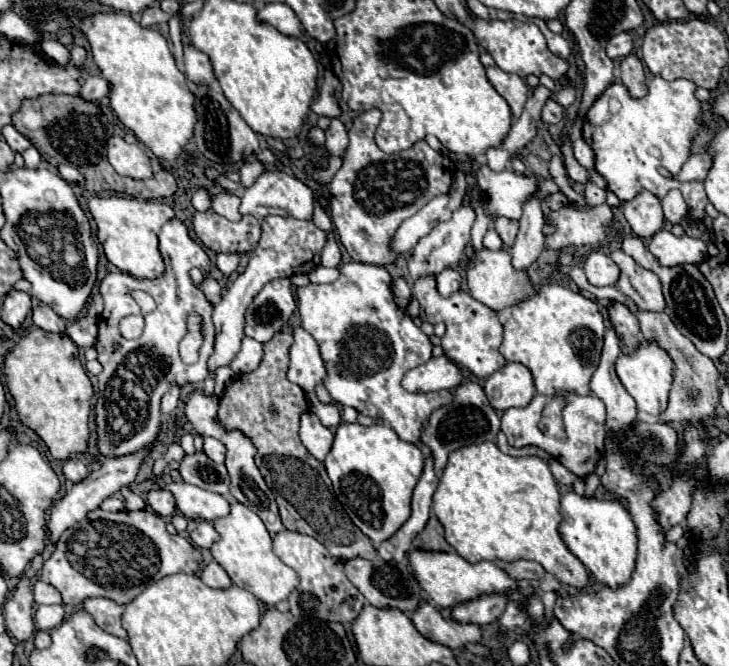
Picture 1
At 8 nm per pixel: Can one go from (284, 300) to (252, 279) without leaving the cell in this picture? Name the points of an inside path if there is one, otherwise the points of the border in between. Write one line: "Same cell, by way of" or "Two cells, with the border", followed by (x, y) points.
Two cells, with the border (244, 335), (245, 314), (253, 303), (255, 296), (271, 280), (289, 277)

